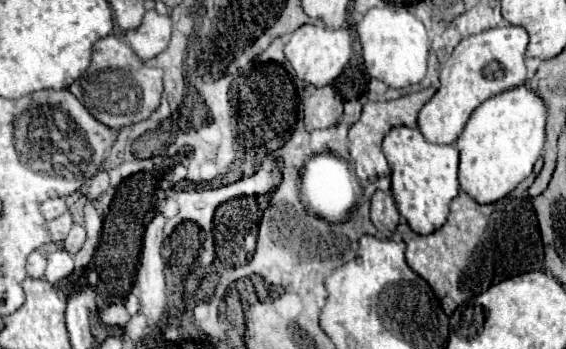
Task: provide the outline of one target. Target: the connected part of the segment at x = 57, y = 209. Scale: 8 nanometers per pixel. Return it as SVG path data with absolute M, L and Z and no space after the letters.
M50 199L48 203L42 205L42 213L48 215L48 217L58 217L60 213L64 213L68 209L66 201L64 199Z

